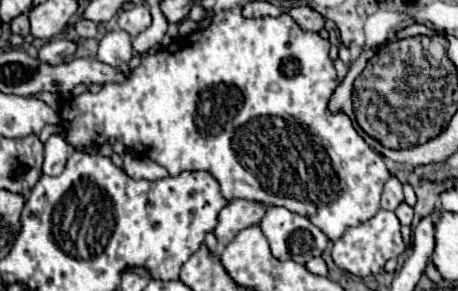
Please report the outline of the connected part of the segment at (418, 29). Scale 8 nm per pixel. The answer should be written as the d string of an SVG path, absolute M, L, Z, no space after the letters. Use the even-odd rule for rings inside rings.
M414 23L411 26L406 27L405 29L399 31L397 33L397 38L403 39L403 38L406 38L406 37L409 37L409 36L413 37L413 36L416 36L416 35L433 36L435 34L436 34L435 31L430 30L425 25L419 24L419 23Z

